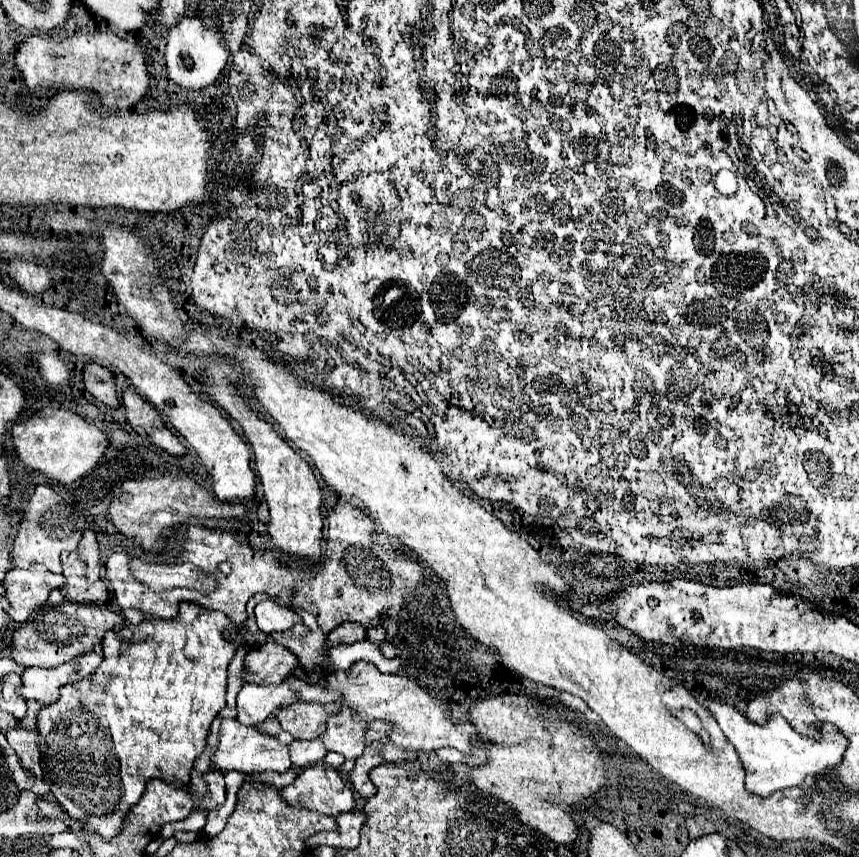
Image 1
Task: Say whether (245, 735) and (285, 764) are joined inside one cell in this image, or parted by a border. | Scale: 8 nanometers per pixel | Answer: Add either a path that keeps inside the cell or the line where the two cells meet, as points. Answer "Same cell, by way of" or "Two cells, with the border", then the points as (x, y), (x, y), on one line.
Same cell, by way of (254, 760)

